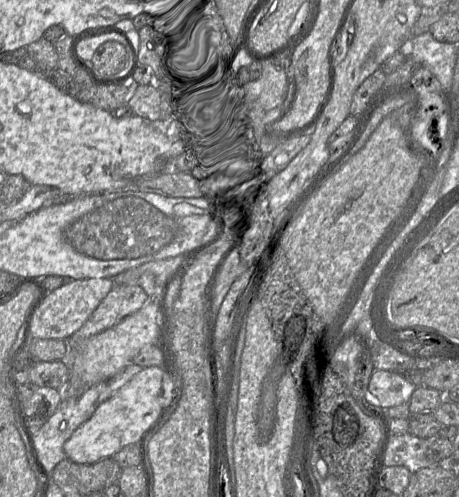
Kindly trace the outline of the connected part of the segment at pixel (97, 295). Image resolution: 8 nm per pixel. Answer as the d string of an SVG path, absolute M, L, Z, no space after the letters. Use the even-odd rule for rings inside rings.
M88 278L75 280L51 291L33 315L28 338L69 339L83 326L114 285L112 278Z

